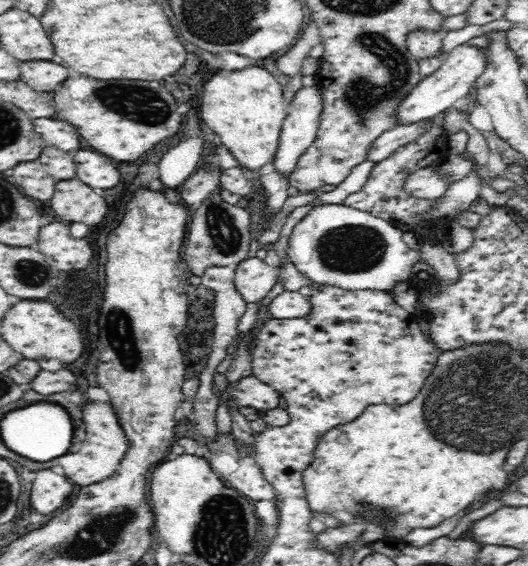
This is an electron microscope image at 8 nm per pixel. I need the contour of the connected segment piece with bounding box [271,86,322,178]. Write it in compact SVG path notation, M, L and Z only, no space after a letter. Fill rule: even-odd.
M313 86L301 89L295 93L293 101L289 105L286 118L284 119L276 152L273 154L271 164L282 177L289 178L298 167L300 156L312 146L318 130L322 99L319 90Z

